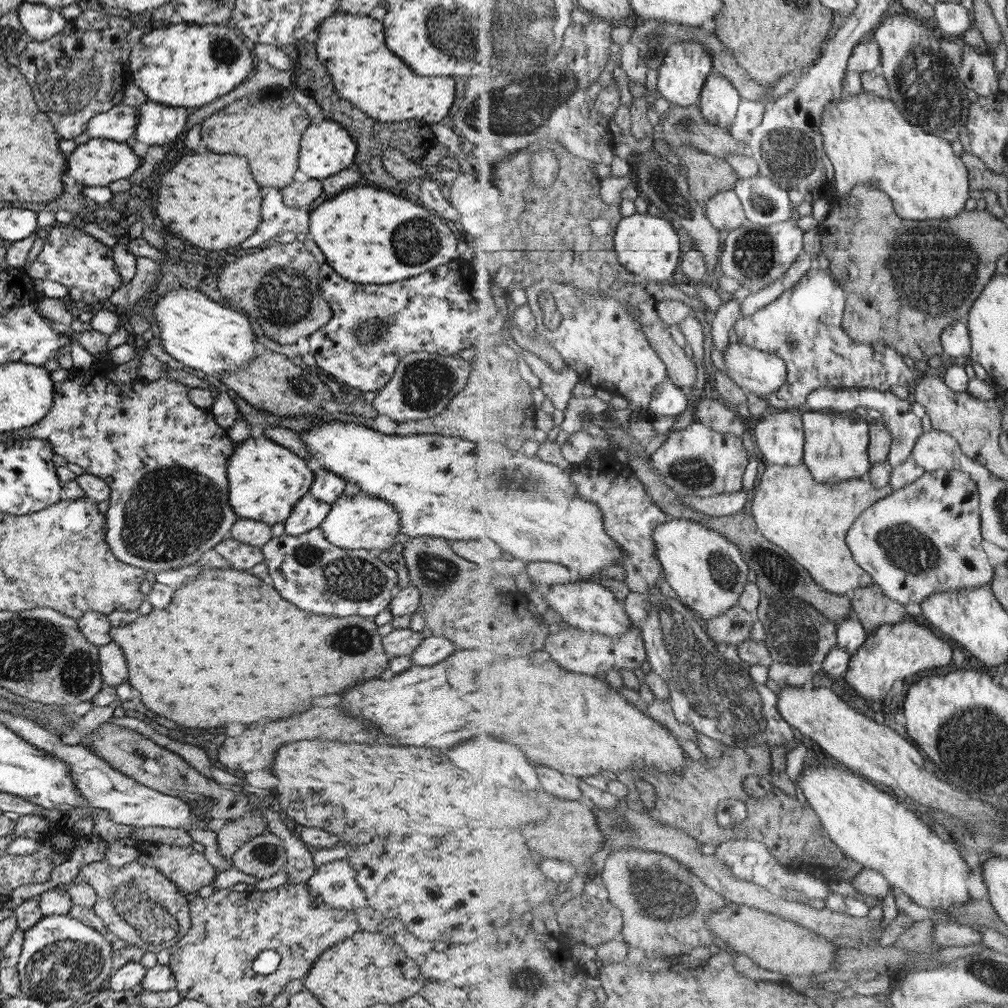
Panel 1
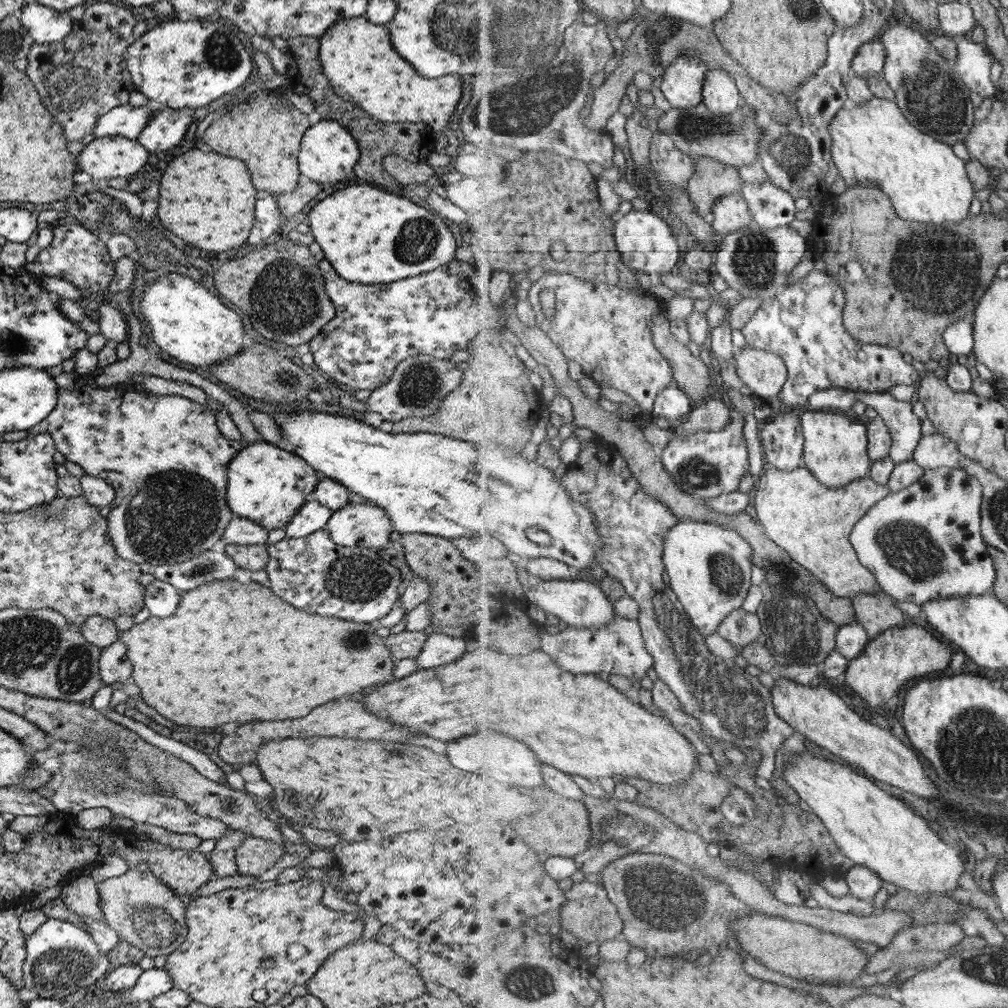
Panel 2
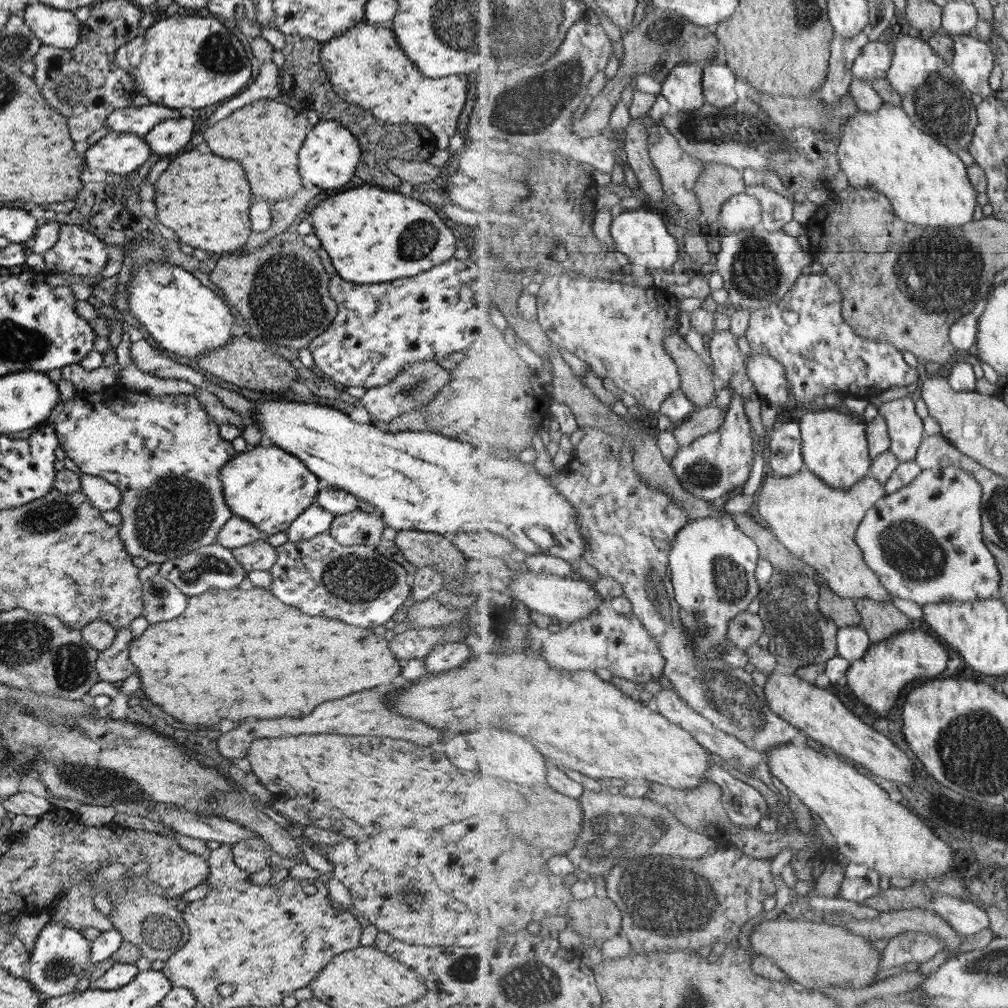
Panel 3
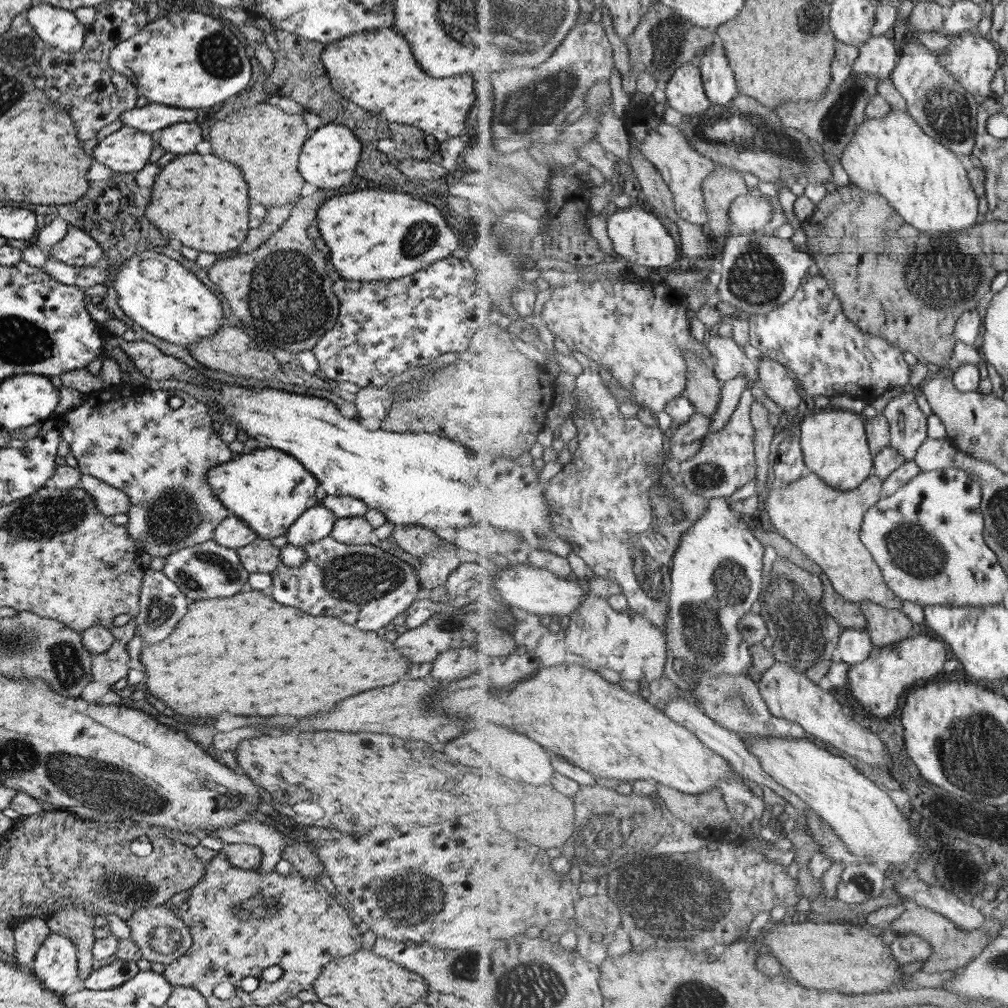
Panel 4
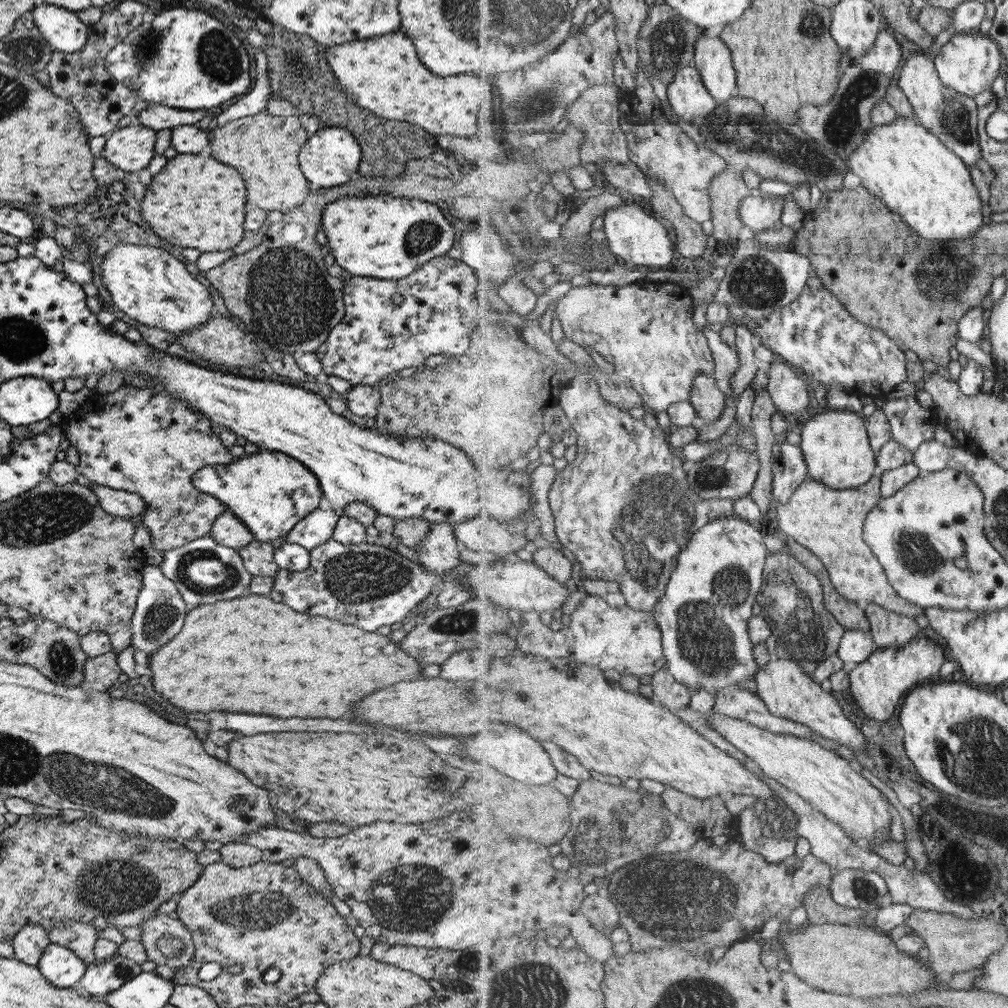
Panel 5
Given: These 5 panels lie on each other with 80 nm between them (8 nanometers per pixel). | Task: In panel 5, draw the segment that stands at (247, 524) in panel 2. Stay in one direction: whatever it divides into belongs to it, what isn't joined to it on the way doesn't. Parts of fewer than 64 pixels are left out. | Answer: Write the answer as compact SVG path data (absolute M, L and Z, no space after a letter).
M228 510L221 513L212 524L207 534L217 544L238 549L254 538L247 527Z

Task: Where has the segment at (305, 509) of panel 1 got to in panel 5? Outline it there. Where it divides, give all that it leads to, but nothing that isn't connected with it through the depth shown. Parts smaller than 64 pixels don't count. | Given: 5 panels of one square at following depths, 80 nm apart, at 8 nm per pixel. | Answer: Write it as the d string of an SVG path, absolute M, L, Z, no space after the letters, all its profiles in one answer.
M315 507L307 516L298 520L284 536L287 543L299 544L310 551L319 543L331 539L332 530L339 514L330 510Z

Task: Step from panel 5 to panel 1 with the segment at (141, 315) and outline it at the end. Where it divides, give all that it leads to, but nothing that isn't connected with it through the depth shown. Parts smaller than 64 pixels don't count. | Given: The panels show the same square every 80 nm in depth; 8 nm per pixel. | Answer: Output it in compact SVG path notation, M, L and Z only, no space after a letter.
M193 287L169 289L159 296L151 312L158 325L163 350L173 360L207 376L218 378L223 373L245 369L260 350L243 314L219 306Z

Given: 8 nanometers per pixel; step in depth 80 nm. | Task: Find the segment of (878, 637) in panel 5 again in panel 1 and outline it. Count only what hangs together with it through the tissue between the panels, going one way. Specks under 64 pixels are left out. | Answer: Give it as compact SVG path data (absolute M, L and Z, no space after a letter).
M876 583L855 590L851 599L854 617L862 622L869 634L883 625L902 623L907 614L904 604L889 598Z

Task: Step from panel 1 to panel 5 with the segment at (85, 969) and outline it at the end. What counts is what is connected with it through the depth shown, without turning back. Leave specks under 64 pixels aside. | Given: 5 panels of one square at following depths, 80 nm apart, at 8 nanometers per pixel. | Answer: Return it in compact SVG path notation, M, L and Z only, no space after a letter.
M47 943L40 954L37 970L57 988L69 988L81 978L86 966L74 952L59 943Z

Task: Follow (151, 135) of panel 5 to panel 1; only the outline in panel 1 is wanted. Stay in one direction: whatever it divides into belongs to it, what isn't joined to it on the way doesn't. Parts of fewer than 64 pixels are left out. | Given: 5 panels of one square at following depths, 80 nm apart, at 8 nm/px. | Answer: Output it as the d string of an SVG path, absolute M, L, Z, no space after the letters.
M106 138L88 139L78 144L66 158L66 174L82 186L107 186L113 180L128 178L140 165L142 155L129 148L125 141L115 142Z

